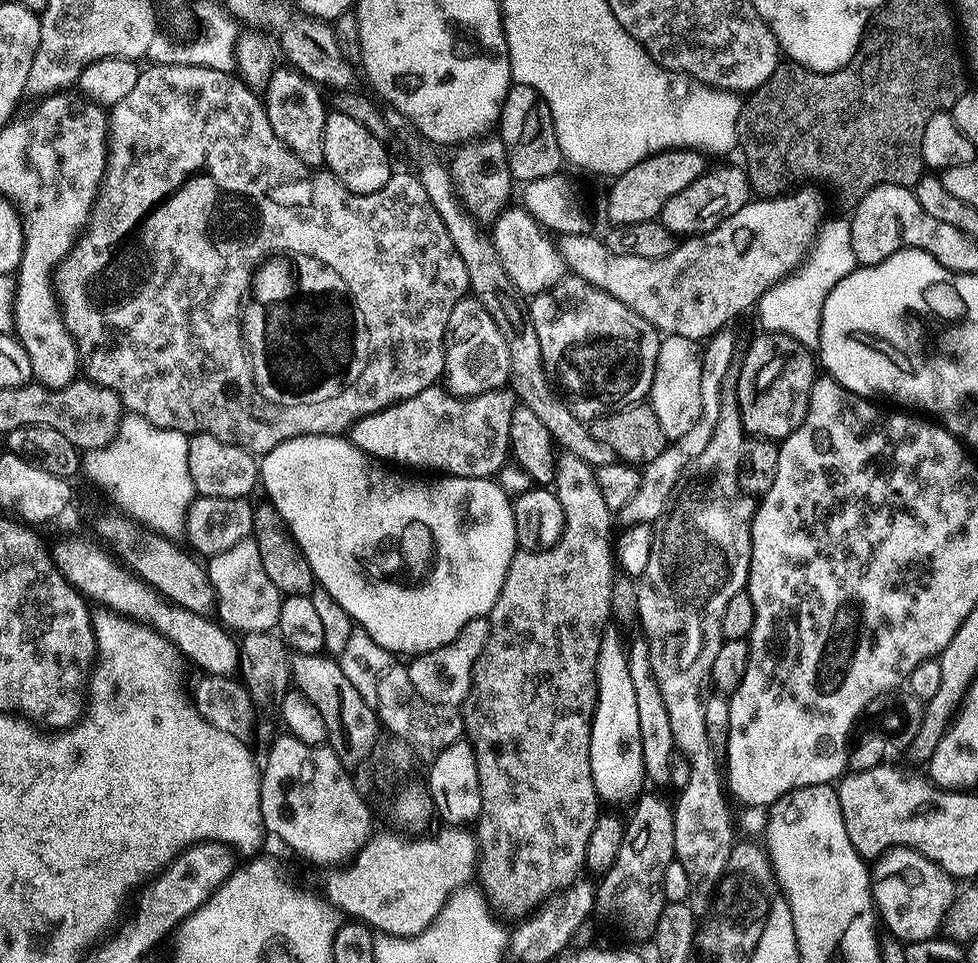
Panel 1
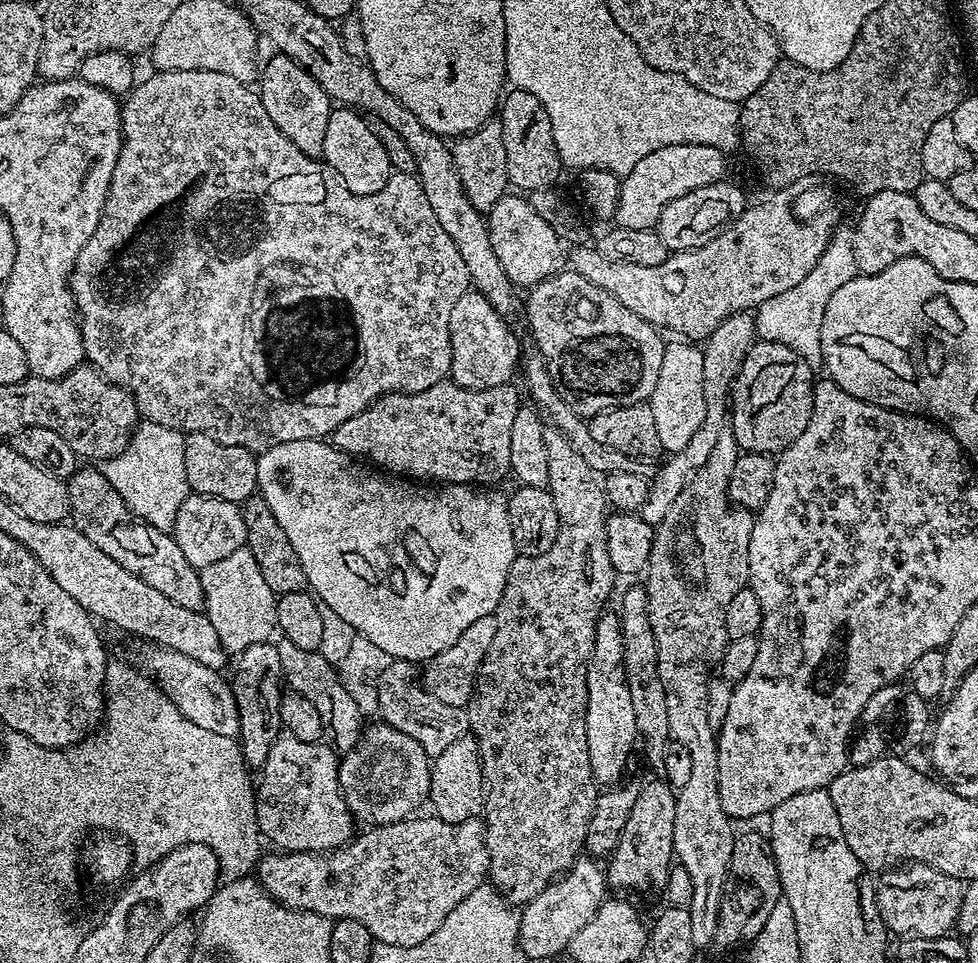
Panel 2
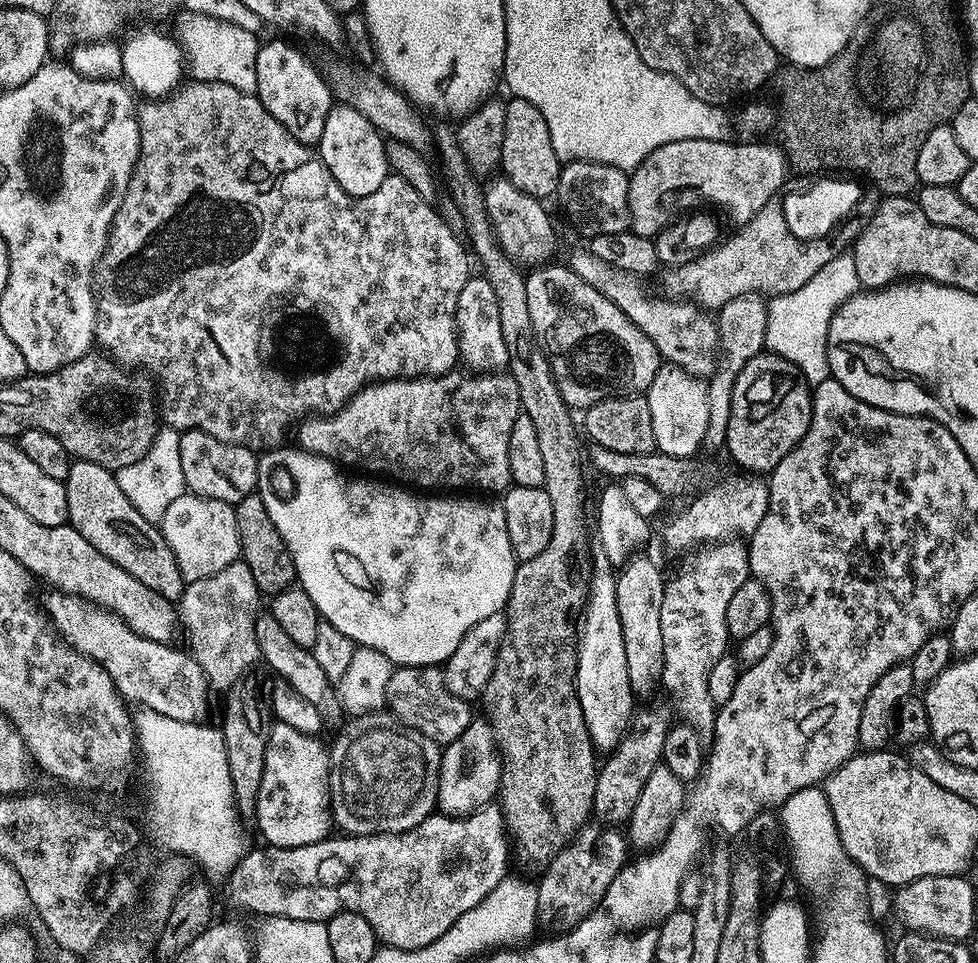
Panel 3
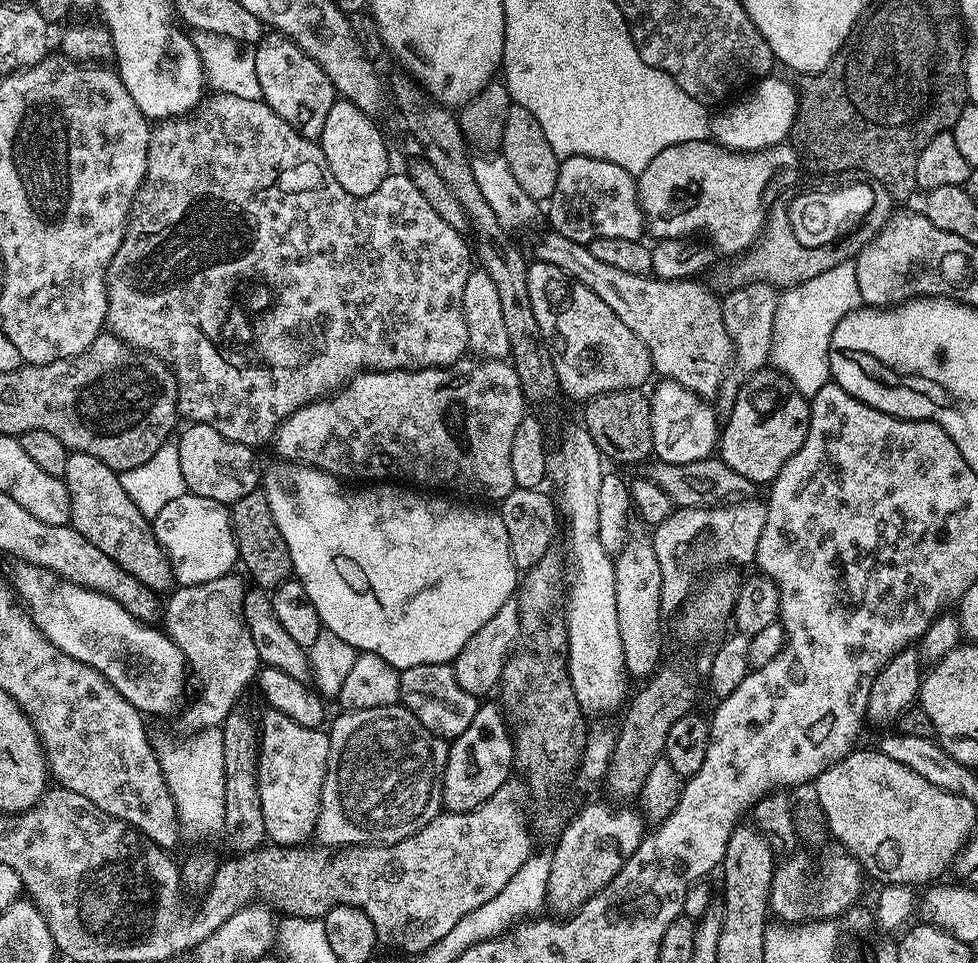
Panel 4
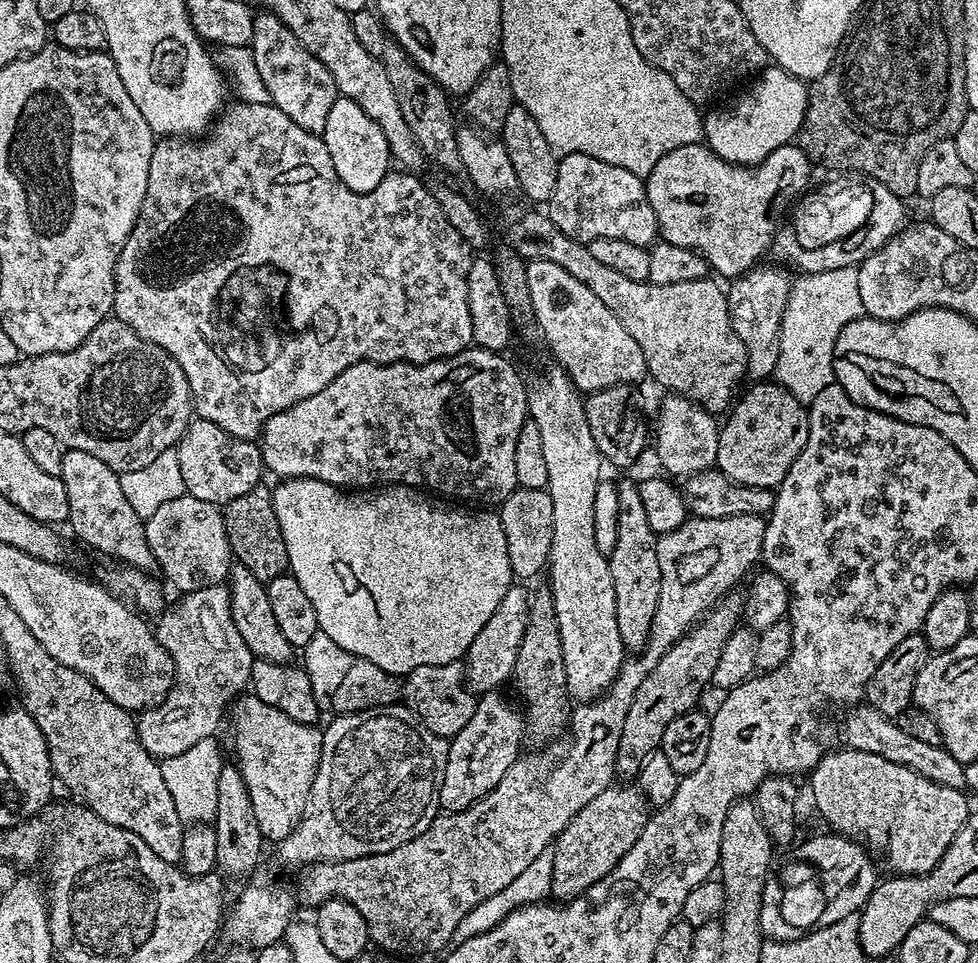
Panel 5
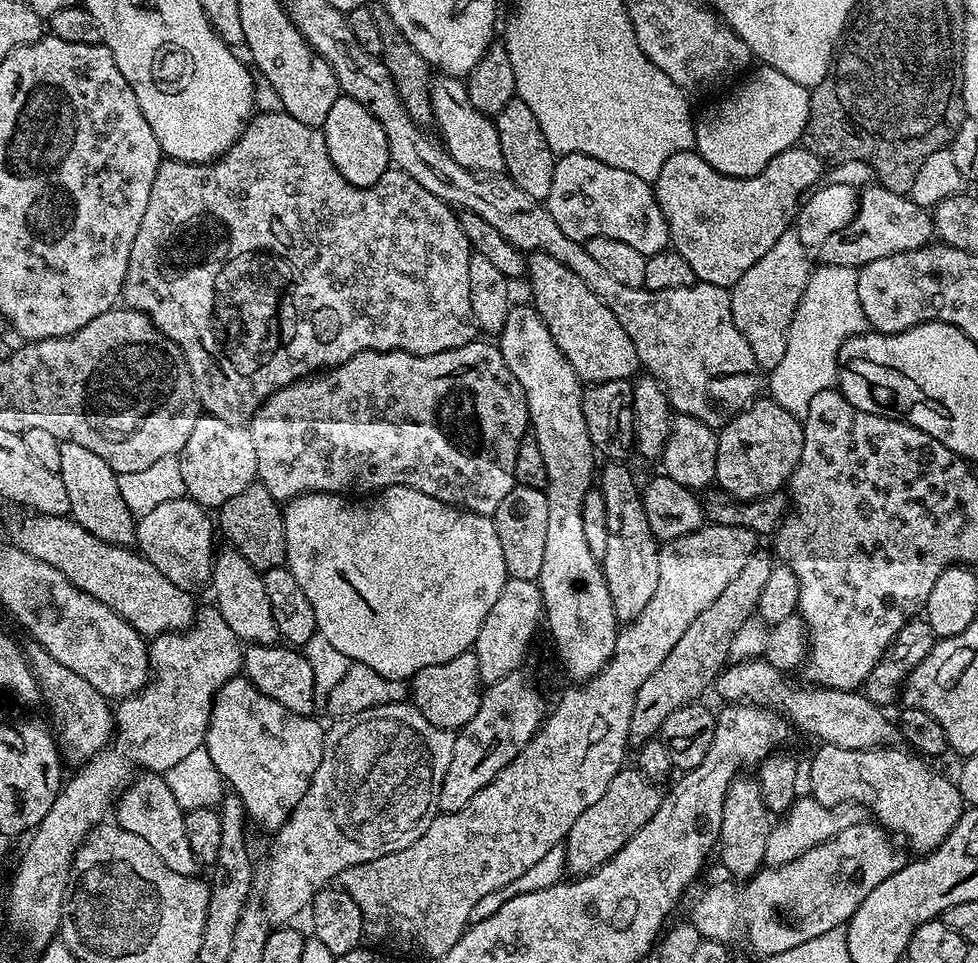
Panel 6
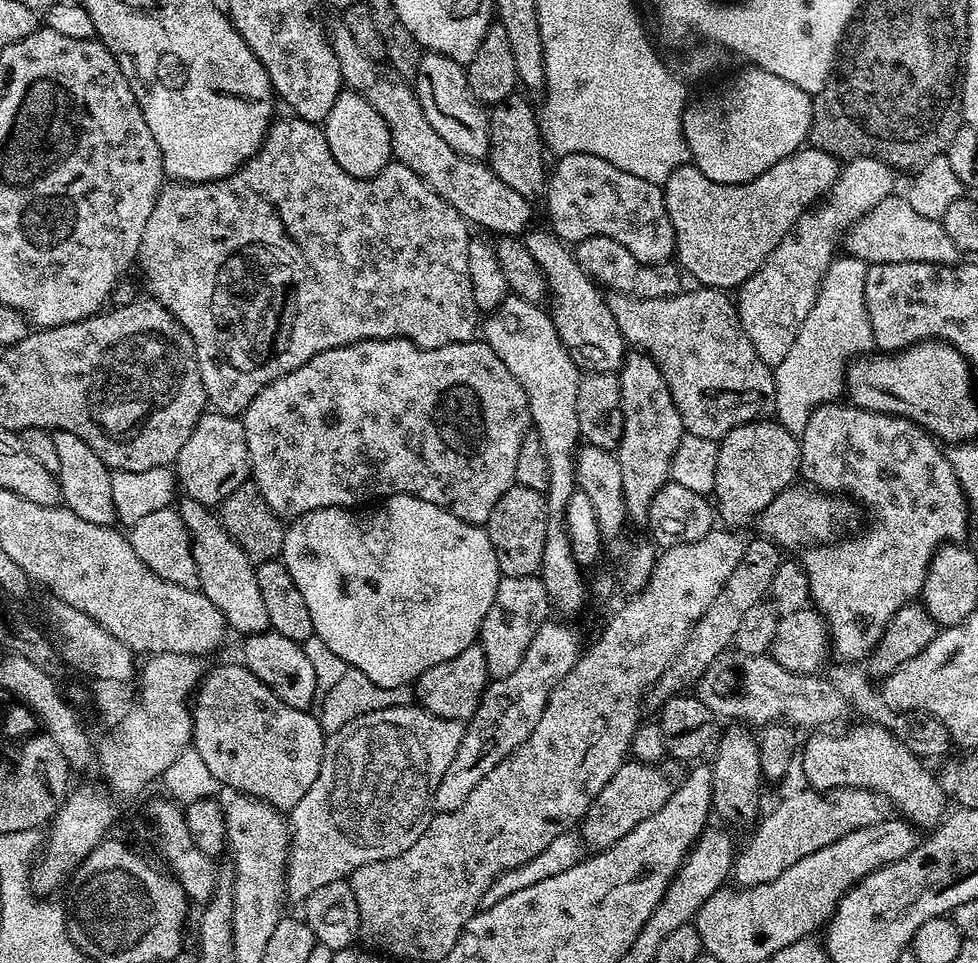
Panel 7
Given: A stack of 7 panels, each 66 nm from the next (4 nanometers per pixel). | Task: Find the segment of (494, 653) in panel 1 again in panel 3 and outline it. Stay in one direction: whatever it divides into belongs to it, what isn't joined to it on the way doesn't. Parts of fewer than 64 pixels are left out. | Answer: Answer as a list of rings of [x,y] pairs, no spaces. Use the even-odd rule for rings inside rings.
[[[448,128],[435,129],[434,146],[438,152],[440,150],[440,158],[444,162],[448,180],[452,183],[452,194],[460,203],[460,214],[468,226],[468,236],[484,266],[482,274],[494,289],[494,298],[498,298],[498,323],[502,326],[502,342],[506,342],[508,355],[506,368],[514,382],[518,382],[521,409],[528,415],[530,422],[534,422],[534,431],[538,433],[538,446],[546,469],[544,489],[546,494],[550,494],[550,506],[554,506],[554,530],[550,534],[550,546],[546,546],[546,550],[542,550],[538,558],[522,560],[516,565],[514,586],[510,586],[506,609],[504,640],[500,643],[496,665],[490,674],[490,682],[486,682],[482,697],[482,716],[492,728],[496,751],[500,755],[498,807],[504,815],[504,827],[515,847],[517,844],[530,859],[537,860],[544,866],[567,848],[575,840],[576,833],[589,823],[593,815],[592,803],[598,771],[598,752],[592,746],[584,711],[576,693],[577,618],[583,617],[584,608],[588,605],[588,589],[594,575],[594,559],[588,553],[594,548],[594,528],[590,523],[588,496],[584,493],[586,460],[582,455],[582,448],[580,452],[582,436],[578,431],[577,421],[576,424],[572,421],[573,413],[558,390],[556,379],[552,377],[548,355],[534,334],[534,322],[530,322],[525,273],[505,255],[500,243],[496,241],[496,232],[492,229],[484,201],[485,191],[482,186],[480,188],[481,183],[468,168],[456,141],[455,131]]]

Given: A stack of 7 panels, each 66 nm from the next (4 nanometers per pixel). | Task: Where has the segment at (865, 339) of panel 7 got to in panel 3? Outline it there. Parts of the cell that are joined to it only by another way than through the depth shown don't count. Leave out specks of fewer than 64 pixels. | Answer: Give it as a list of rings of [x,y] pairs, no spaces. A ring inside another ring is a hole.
[[[841,251],[806,286],[798,286],[790,294],[771,297],[767,301],[766,338],[764,347],[775,356],[782,356],[797,368],[809,385],[815,386],[830,378],[828,371],[828,331],[834,314],[845,301],[861,291],[858,270],[854,270],[851,251]]]

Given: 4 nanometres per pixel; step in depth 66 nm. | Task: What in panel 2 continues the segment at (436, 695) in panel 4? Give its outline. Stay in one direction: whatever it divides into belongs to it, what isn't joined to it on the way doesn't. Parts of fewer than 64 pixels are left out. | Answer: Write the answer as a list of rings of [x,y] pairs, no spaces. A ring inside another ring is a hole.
[[[393,659],[390,666],[386,666],[385,673],[378,682],[378,713],[383,723],[394,730],[402,730],[402,734],[410,734],[414,742],[418,742],[430,758],[442,754],[450,742],[469,735],[468,713],[458,706],[446,706],[446,702],[438,702],[434,694],[427,692],[423,683],[418,679],[411,663],[407,660]]]

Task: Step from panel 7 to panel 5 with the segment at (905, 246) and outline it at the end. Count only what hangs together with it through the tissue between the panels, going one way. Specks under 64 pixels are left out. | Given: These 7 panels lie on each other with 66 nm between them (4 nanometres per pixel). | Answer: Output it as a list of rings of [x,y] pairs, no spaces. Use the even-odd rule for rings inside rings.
[[[873,180],[870,187],[873,194],[873,209],[870,210],[865,224],[859,226],[852,234],[847,234],[845,237],[838,238],[837,241],[829,242],[826,246],[820,246],[817,249],[803,249],[798,244],[792,227],[784,226],[773,235],[771,251],[773,253],[776,251],[777,258],[785,260],[785,262],[780,262],[787,265],[789,269],[797,268],[795,271],[800,274],[818,274],[822,270],[842,270],[859,266],[863,260],[868,260],[870,254],[877,252],[891,236],[897,235],[906,224],[906,220],[904,220],[905,201],[890,190],[886,190],[886,186],[882,186],[882,182]]]

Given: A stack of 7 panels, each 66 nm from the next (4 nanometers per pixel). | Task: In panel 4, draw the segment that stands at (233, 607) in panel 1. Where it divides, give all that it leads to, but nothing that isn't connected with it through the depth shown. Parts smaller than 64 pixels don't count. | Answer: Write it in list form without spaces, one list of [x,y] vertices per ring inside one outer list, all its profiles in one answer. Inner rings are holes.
[[[229,574],[222,578],[214,578],[212,582],[202,582],[198,586],[177,587],[167,597],[166,607],[162,612],[163,623],[168,623],[167,635],[171,636],[173,643],[182,650],[195,679],[196,676],[200,679],[200,701],[188,712],[189,718],[196,723],[197,729],[220,728],[224,719],[233,715],[235,708],[232,707],[235,706],[236,699],[243,694],[244,687],[251,680],[253,683],[257,679],[258,669],[261,667],[254,638],[250,638],[250,630],[244,621],[246,587],[244,588],[245,581],[241,580],[236,577],[236,574]]]

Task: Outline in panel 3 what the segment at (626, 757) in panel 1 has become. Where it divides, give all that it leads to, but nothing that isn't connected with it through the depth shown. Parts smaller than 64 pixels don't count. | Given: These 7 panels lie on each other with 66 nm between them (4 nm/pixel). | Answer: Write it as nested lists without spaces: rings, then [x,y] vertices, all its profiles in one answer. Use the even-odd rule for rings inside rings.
[[[604,562],[595,565],[594,575],[588,589],[588,605],[584,608],[582,627],[578,632],[576,693],[578,694],[578,702],[584,711],[593,748],[604,754],[611,753],[624,739],[625,733],[634,719],[634,711],[632,712],[634,697],[630,686],[630,673],[626,670],[626,646],[622,643],[622,621],[618,619],[616,576],[613,569]]]

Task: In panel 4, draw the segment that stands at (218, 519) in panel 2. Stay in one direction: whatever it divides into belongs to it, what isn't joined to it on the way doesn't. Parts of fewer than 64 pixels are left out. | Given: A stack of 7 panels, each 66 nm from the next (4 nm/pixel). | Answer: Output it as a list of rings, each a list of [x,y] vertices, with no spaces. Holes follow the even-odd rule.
[[[185,491],[184,495],[166,502],[151,521],[156,541],[164,547],[176,584],[189,588],[202,582],[222,578],[237,567],[236,535],[232,532],[232,513],[229,505],[214,502],[214,498],[195,496]]]

